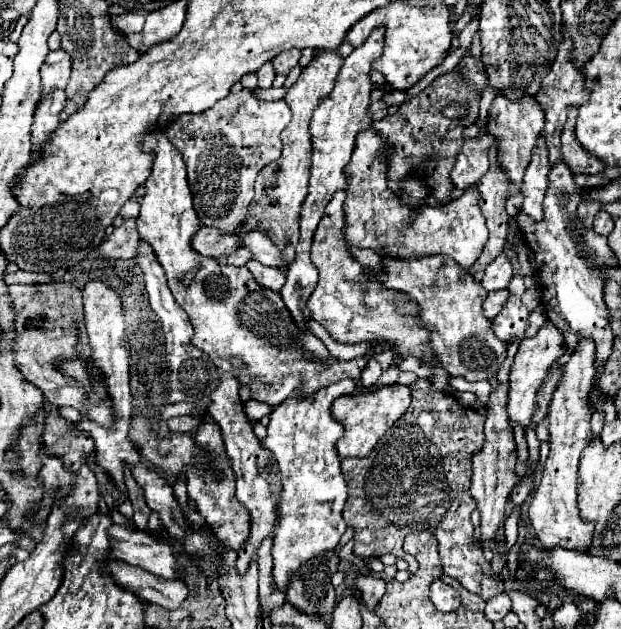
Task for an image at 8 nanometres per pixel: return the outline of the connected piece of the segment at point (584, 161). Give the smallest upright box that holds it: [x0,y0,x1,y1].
[561,108,605,174]

